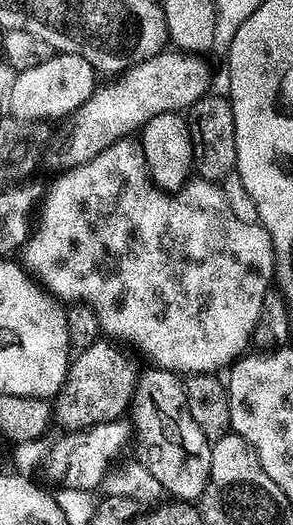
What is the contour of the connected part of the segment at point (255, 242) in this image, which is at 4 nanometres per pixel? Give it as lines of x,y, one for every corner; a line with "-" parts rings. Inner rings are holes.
119,139
110,145
109,148
103,150
102,153
98,153
96,157
87,161
83,165
79,165
73,169
67,169
54,181
54,186
47,191
46,197
41,198
40,201
40,213
42,209
42,218
37,218
36,228
31,232
30,238
26,240
25,245
20,250
21,260
24,262
25,268
29,270
35,278
38,278
41,282
44,282
49,289
49,292
53,293
59,301
63,303
69,303
69,301
90,301
91,308
95,311
98,318
99,330
107,338
113,339
115,342
129,341
130,344
135,345
136,348
140,349
147,357
148,360
154,361
159,369
172,369
179,375
189,375
192,373
214,373
215,371
225,370
227,367
234,364
239,357
243,356
247,352
248,346
251,344
254,336
255,329
258,328
264,310
267,308
268,302
266,302
266,292
269,291
270,285
275,284
276,281
276,262
274,260
274,248
272,247
272,239
270,238
270,232
263,227
258,221
252,223
244,223
244,219
240,219
239,216
232,211
232,207
228,205
228,199
224,199
224,191
222,190
221,184
217,181
204,181
201,179
191,179
187,181
186,186
178,190
177,194
167,193
165,189
158,188
154,184
154,180
150,177
150,169
146,166
146,160
144,159
144,151
142,150
141,144
134,139

